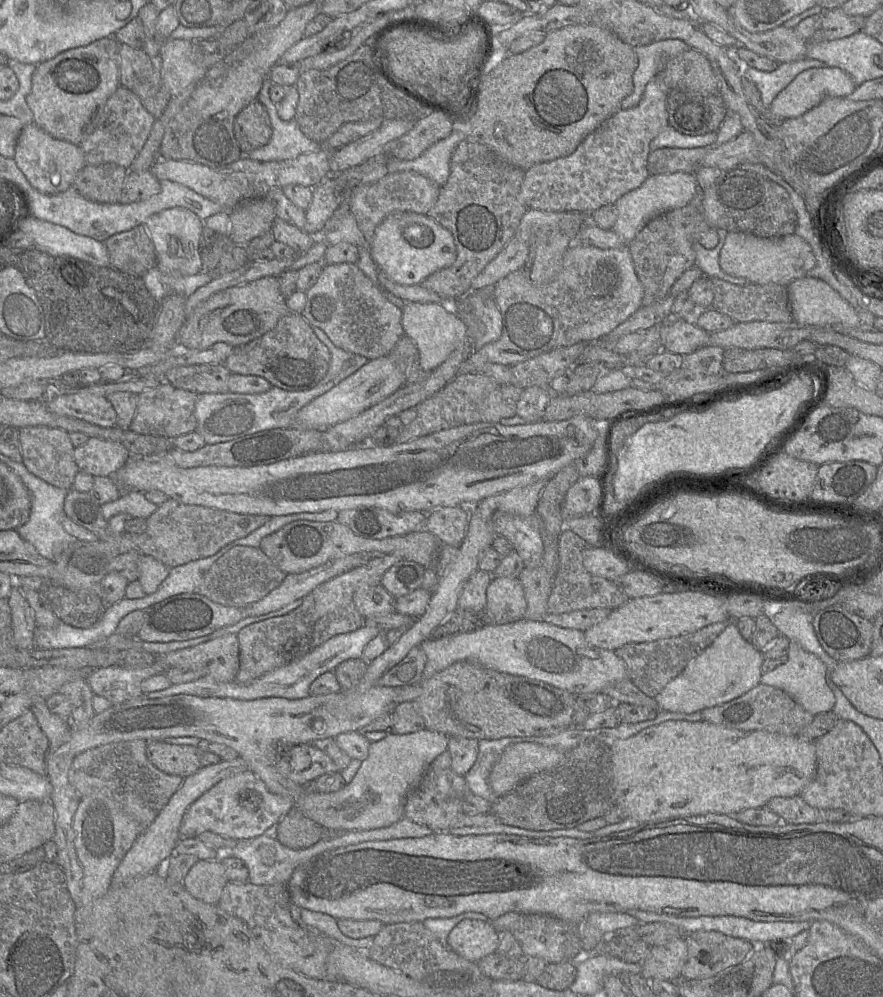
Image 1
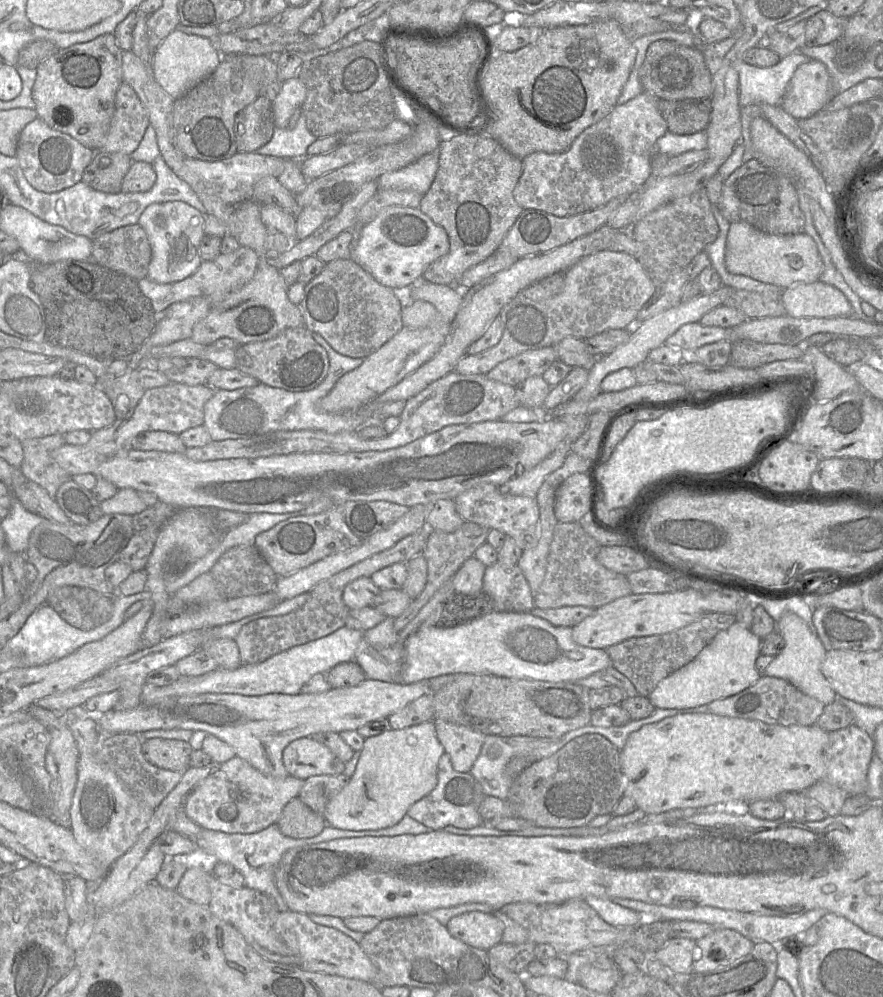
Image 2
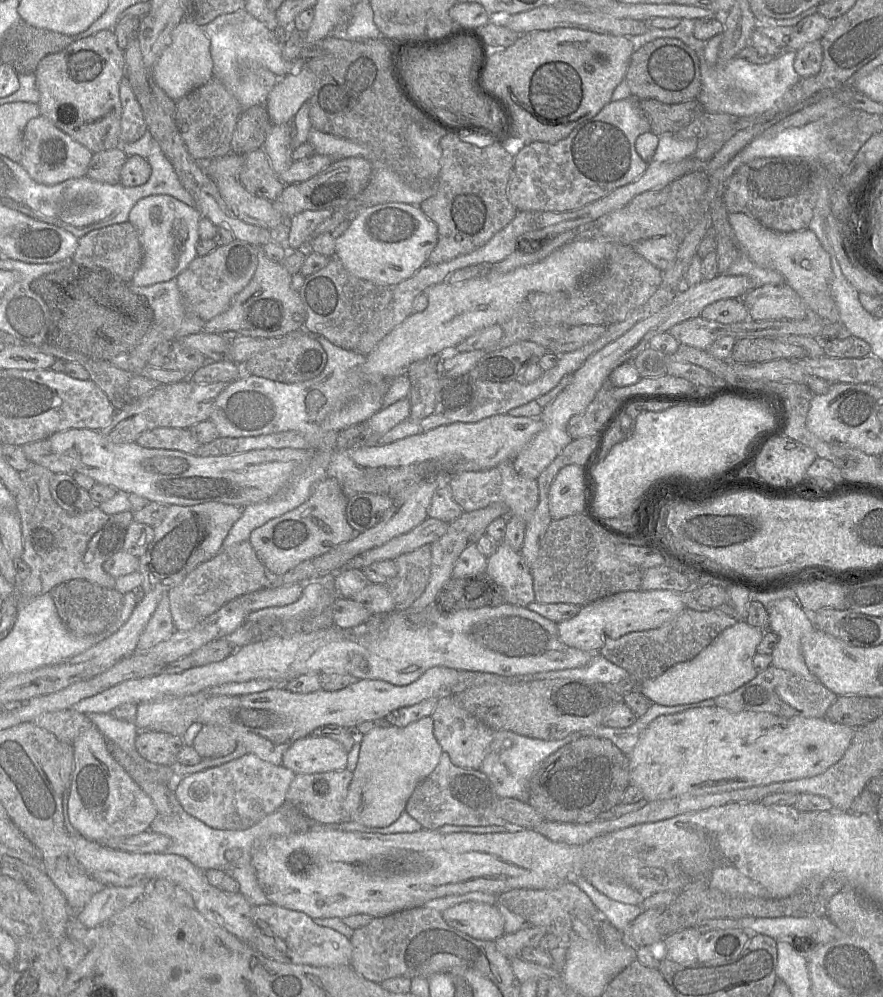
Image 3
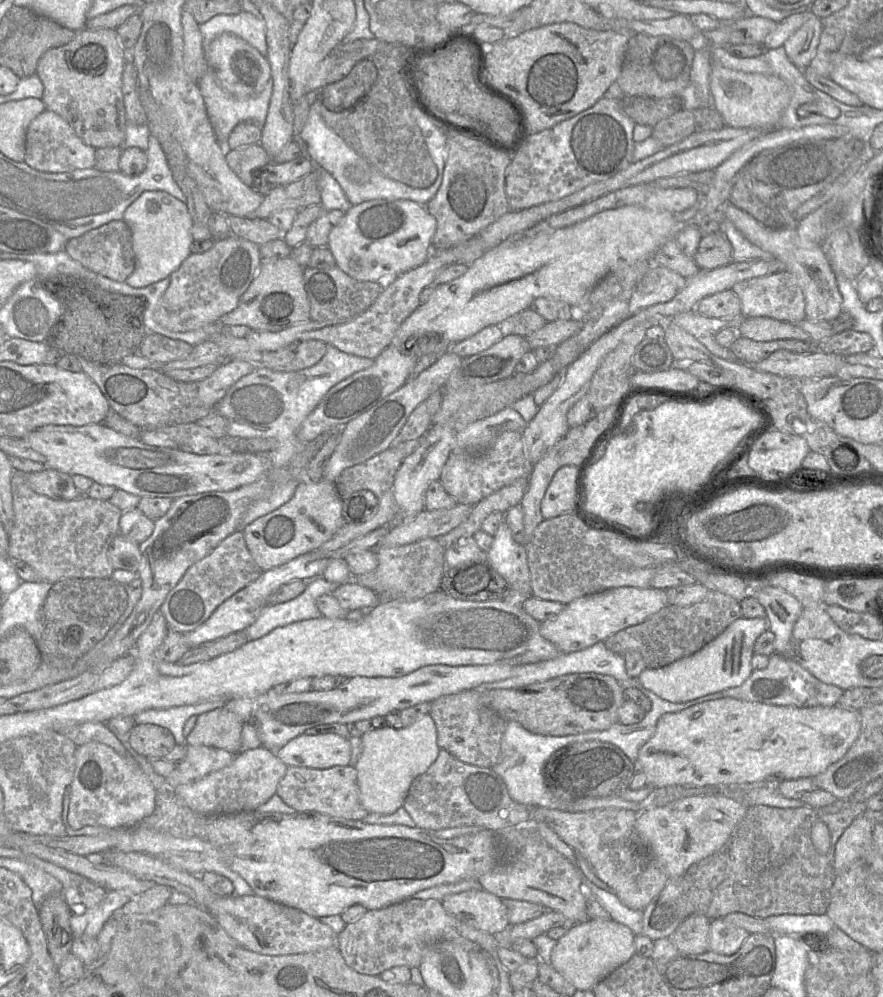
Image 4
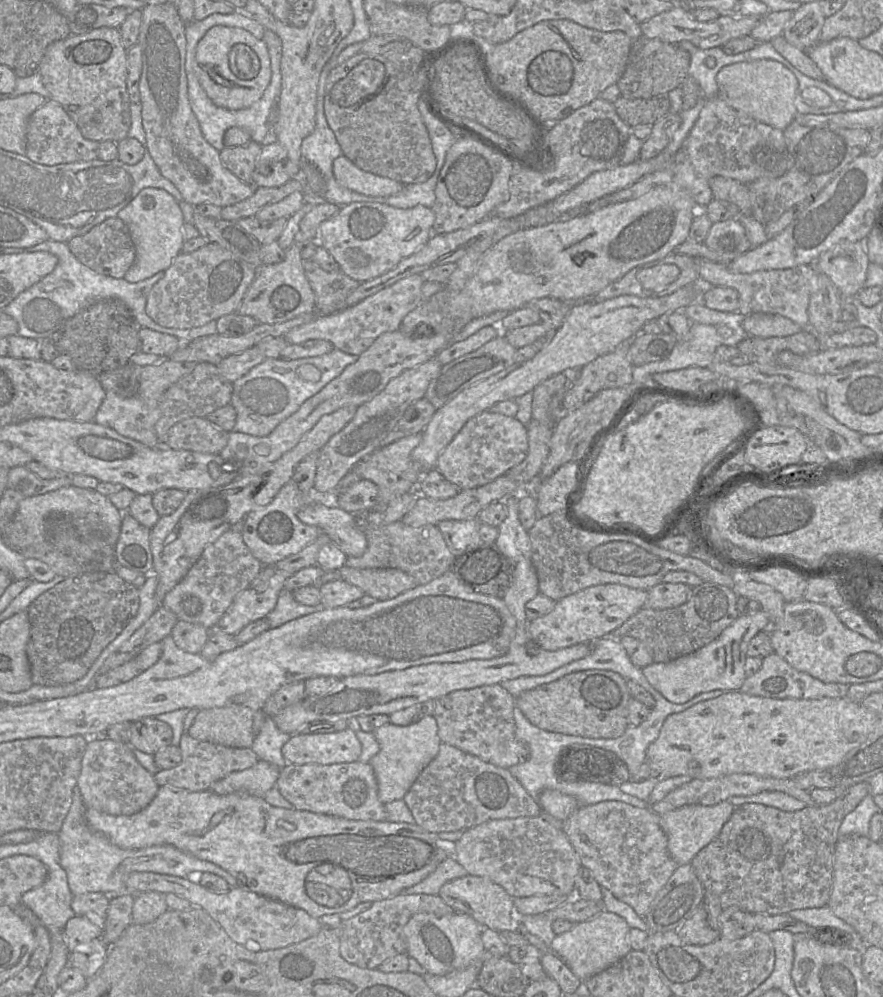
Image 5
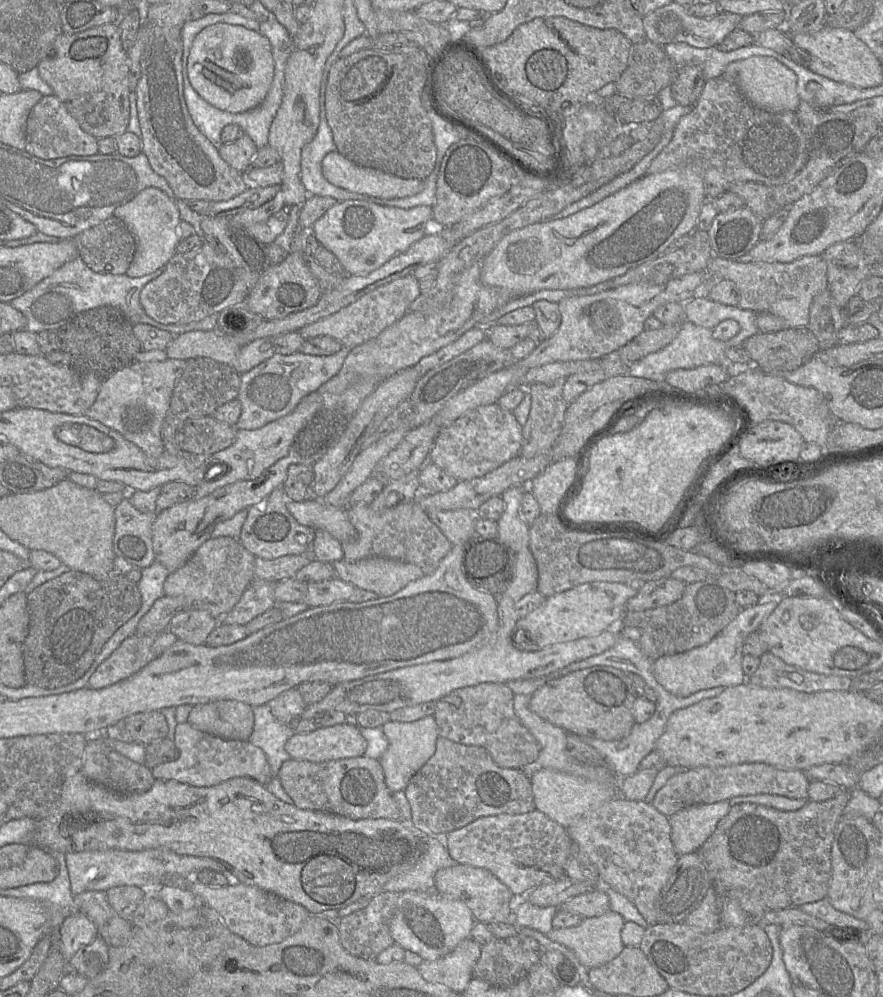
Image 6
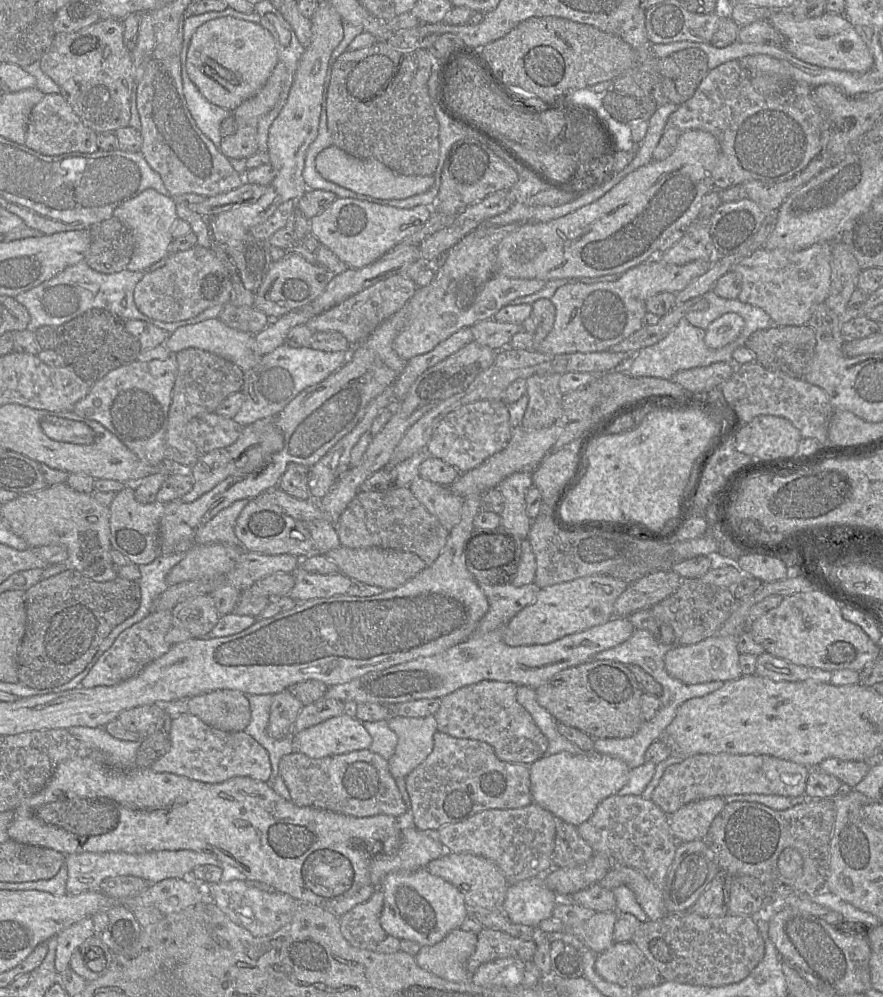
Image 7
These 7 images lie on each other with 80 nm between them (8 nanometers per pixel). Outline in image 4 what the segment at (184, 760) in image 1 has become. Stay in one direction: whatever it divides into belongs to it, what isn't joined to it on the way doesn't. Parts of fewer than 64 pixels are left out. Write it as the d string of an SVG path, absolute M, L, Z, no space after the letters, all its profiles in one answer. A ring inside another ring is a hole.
M135 724L129 731L129 743L147 759L163 759L177 745L168 729L155 724Z

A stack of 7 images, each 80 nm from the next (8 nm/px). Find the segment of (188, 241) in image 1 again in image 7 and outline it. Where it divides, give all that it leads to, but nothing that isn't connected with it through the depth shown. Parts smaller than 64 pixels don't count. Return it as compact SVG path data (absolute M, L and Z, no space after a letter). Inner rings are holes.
M146 189L117 207L113 211L113 217L130 230L135 240L135 249L127 265L128 270L144 270L168 255L167 248L173 239L171 229L178 218L173 197L162 195L154 189Z

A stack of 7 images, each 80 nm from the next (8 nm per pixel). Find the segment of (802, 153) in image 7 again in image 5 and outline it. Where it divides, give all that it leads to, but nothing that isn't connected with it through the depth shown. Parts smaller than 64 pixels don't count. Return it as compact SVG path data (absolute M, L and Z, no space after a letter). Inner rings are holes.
M718 95L707 99L691 131L674 154L670 165L642 177L633 185L588 203L587 212L637 198L654 187L678 185L693 199L696 210L714 198L709 180L723 176L749 184L759 178L777 178L788 169L788 149L784 131L760 122L730 107Z

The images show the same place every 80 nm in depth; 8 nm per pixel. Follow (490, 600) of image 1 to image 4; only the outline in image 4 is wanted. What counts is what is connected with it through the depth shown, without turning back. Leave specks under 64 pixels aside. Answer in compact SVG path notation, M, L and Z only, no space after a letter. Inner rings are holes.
M503 521L494 535L487 559L509 583L510 589L524 595L531 594L531 575L525 544L514 539L512 531Z

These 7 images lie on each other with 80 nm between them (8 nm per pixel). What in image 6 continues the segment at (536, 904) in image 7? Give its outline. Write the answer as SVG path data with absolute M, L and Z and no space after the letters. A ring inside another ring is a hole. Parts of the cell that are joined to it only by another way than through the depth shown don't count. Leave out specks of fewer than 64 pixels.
M525 897L516 898L511 913L519 928L530 928L548 935L552 930L552 921L559 907L539 907L531 904Z

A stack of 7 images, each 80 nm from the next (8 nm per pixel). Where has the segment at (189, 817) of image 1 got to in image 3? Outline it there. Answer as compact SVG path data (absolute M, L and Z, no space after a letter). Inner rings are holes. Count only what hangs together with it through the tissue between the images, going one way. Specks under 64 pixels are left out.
M246 753L221 766L181 777L175 794L184 810L206 825L220 830L246 830L285 804L287 791L295 775L283 765L273 765L255 754Z

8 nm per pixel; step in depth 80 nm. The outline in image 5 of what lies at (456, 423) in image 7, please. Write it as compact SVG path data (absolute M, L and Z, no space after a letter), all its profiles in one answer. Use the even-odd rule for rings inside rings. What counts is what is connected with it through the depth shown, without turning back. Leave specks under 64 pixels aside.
M490 410L469 419L437 459L436 469L460 490L488 484L520 464L528 451L527 427L516 417Z

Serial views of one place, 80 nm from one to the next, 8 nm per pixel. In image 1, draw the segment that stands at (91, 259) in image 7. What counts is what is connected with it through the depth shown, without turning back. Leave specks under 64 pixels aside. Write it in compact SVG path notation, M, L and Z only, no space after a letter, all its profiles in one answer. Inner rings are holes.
M143 224L116 233L103 243L109 254L111 267L122 272L143 276L157 265L154 243Z

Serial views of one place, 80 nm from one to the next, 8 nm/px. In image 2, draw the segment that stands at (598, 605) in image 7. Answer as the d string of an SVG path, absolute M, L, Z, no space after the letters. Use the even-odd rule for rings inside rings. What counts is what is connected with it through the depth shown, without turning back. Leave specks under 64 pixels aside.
M696 589L665 593L632 593L595 609L592 615L572 627L572 638L581 646L607 649L629 638L675 631L696 621L704 613L703 593Z

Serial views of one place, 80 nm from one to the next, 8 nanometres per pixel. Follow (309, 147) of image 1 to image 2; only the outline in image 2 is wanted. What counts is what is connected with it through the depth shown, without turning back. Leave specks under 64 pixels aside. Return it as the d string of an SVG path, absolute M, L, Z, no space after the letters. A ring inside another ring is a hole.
M301 113L293 129L274 127L271 140L256 153L301 160L307 156L307 148L316 139L307 127L304 114Z

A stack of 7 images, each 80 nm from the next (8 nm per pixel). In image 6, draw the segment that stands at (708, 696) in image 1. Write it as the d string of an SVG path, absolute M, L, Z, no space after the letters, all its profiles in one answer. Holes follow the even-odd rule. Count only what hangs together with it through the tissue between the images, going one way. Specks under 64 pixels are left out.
M768 596L756 605L740 608L738 615L711 641L673 655L663 655L653 661L655 679L670 693L678 697L689 696L699 690L717 686L729 687L742 684L746 676L742 669L742 646L746 637L757 631L764 620L778 605L777 596Z

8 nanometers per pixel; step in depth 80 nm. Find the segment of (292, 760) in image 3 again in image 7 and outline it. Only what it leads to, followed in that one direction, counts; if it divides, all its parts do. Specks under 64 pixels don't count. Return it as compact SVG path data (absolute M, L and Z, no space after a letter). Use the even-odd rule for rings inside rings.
M343 713L293 734L291 742L294 751L320 759L368 749L372 737L363 722Z

